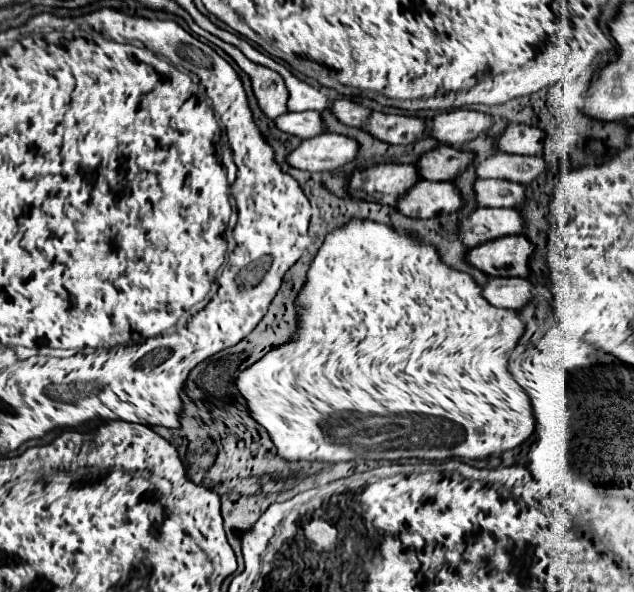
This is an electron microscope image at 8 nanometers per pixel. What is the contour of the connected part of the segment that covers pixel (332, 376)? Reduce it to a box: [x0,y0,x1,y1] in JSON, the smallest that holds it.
[236,220,534,462]

